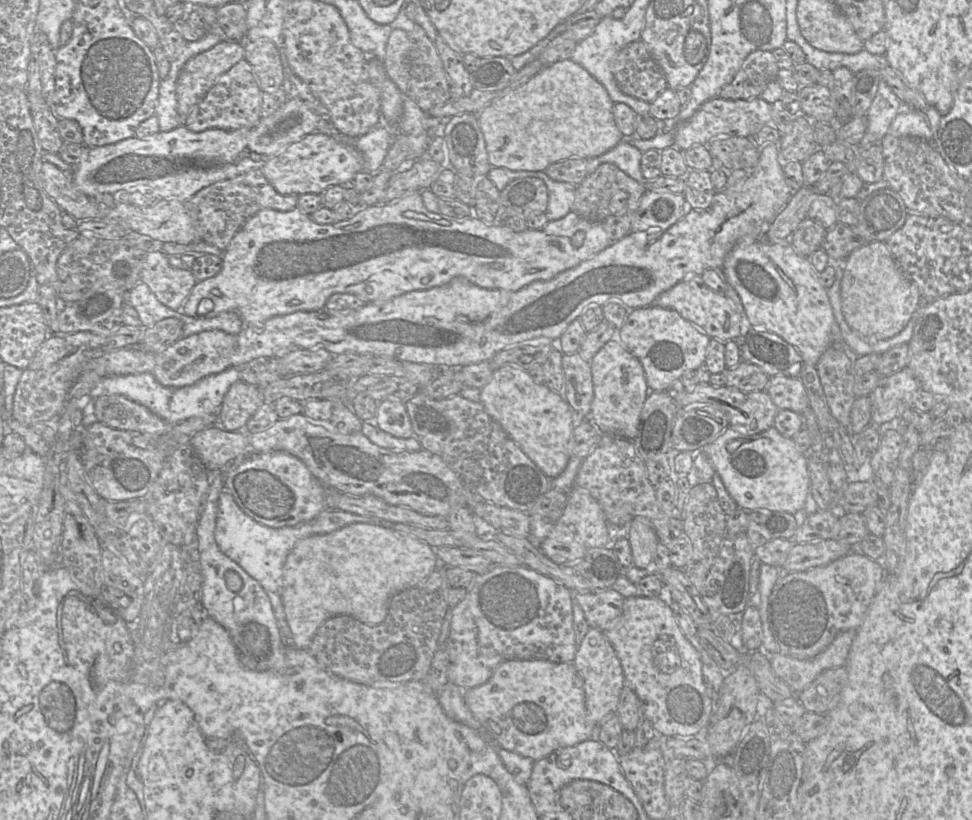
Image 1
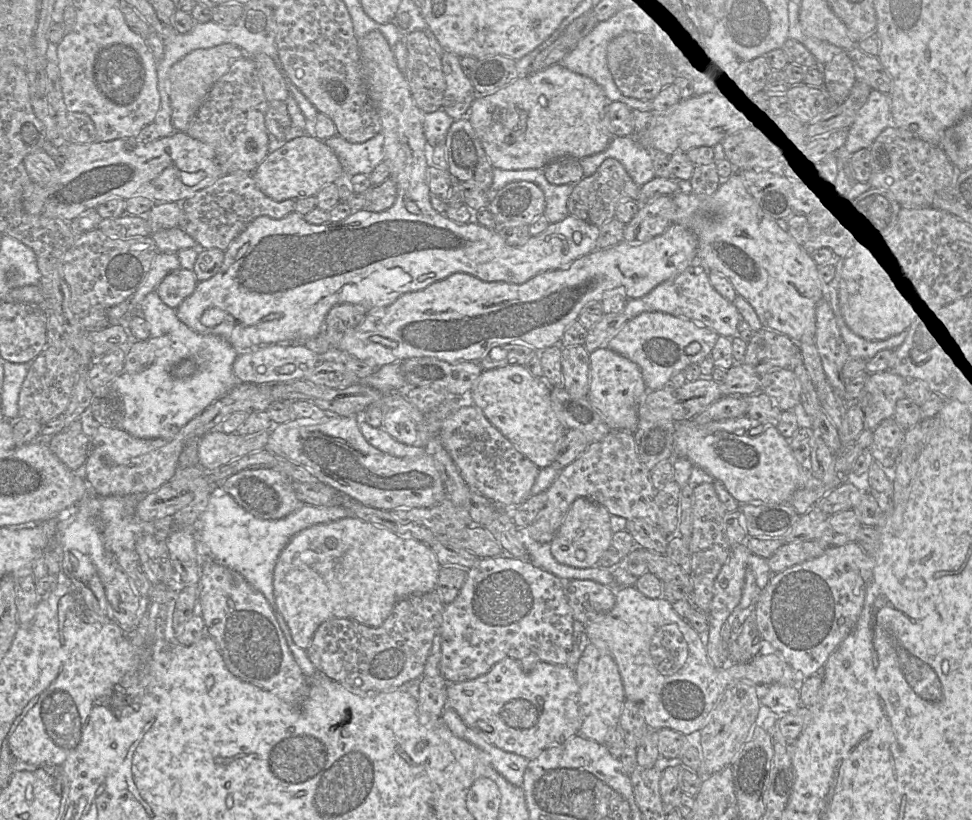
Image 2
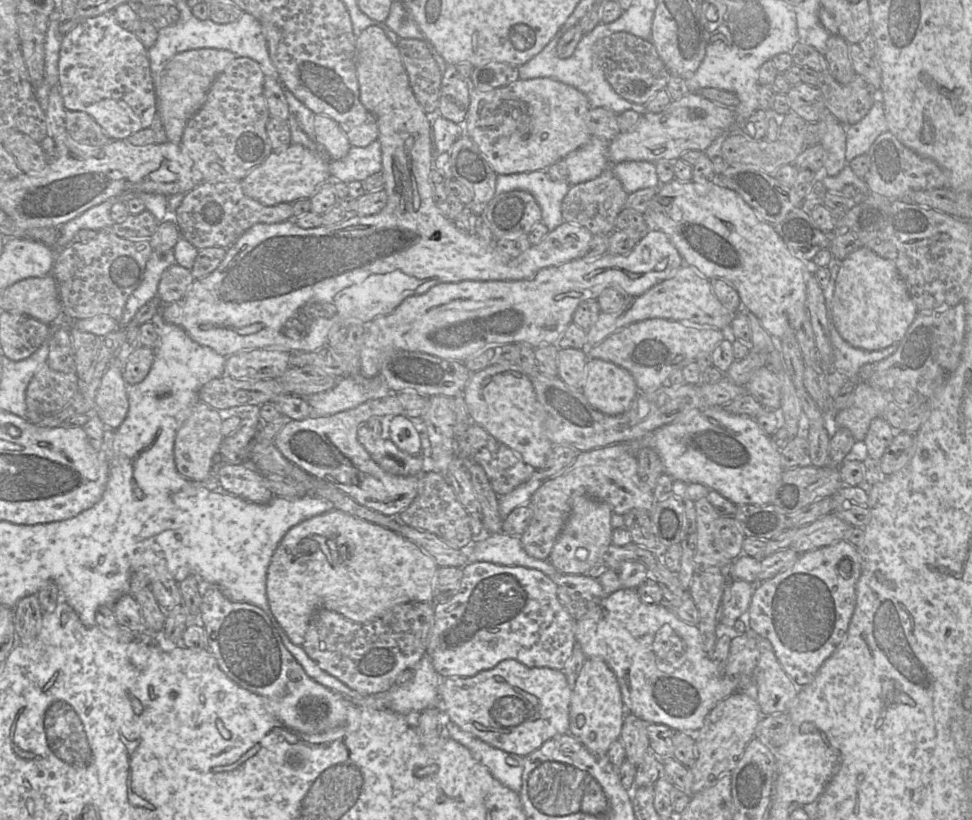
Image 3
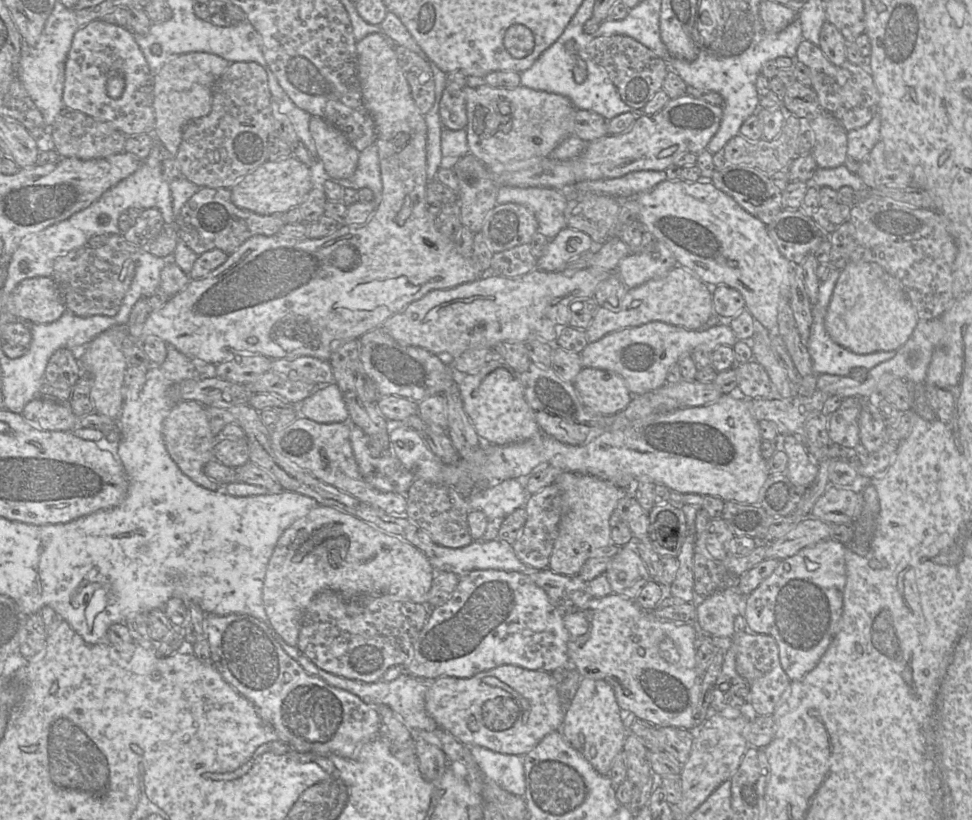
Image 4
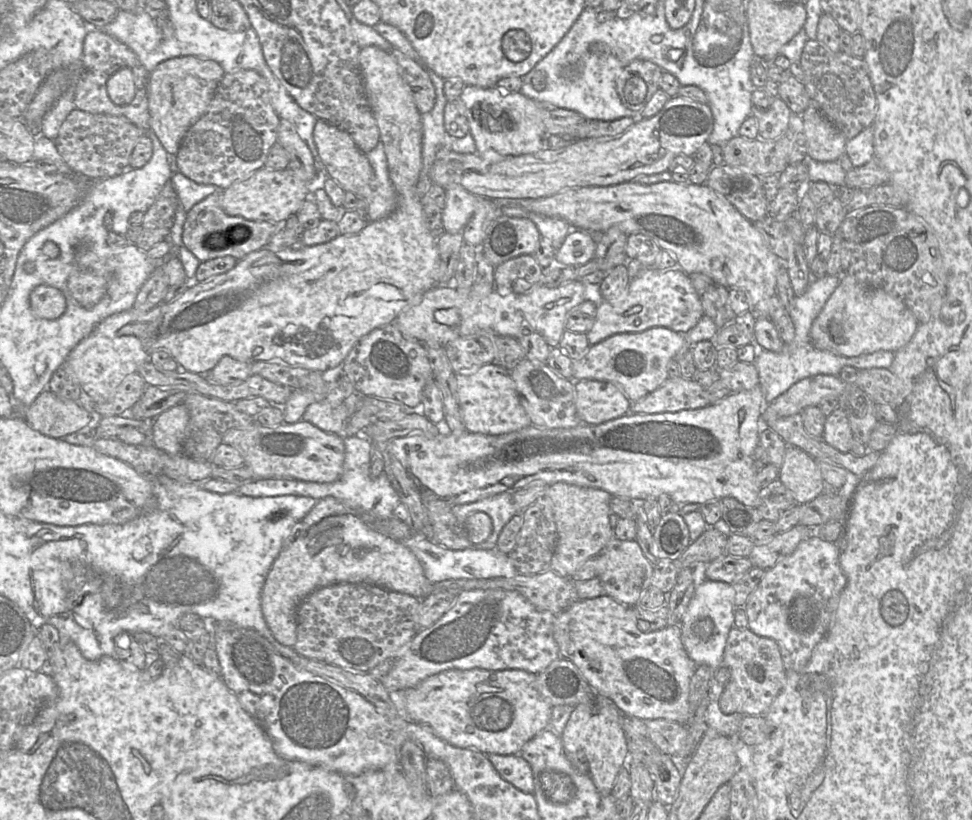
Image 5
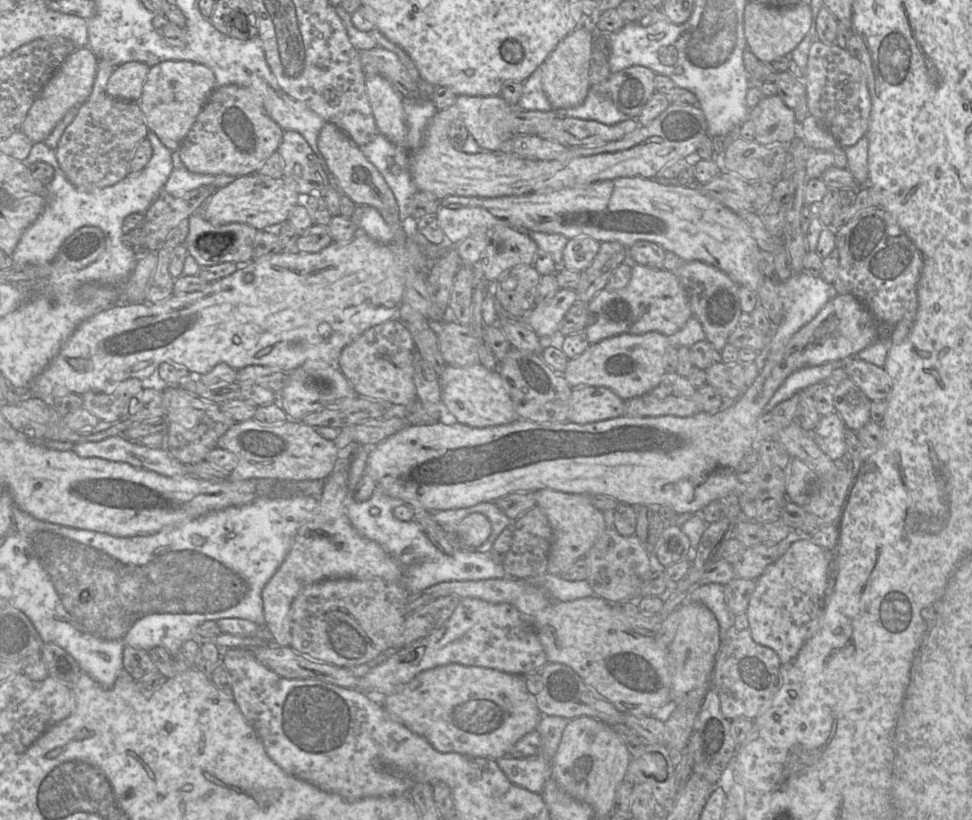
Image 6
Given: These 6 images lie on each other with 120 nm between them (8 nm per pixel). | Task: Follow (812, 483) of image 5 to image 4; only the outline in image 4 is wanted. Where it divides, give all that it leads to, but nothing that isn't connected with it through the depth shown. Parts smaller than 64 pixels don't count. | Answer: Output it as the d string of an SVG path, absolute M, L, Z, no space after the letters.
M793 435L781 439L781 448L788 456L786 475L796 486L809 487L818 474L819 462Z

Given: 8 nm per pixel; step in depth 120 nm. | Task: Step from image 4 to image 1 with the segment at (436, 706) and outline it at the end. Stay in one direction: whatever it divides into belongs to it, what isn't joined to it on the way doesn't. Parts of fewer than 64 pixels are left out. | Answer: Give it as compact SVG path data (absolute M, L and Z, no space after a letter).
M511 659L504 661L497 667L491 678L487 682L485 682L480 686L476 686L470 689L465 689L464 699L468 709L480 723L481 730L483 730L483 732L488 737L491 737L504 749L515 752L524 757L530 758L533 761L542 759L557 749L568 746L574 746L591 737L596 737L596 730L598 728L598 724L594 723L588 715L586 709L586 701L585 701L584 682L573 662L554 663L551 661L541 660L541 659L532 659L532 660Z

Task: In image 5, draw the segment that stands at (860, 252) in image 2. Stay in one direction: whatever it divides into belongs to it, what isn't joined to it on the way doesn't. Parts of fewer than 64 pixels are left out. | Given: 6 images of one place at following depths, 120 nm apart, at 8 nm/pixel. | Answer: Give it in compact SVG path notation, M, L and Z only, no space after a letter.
M852 277L840 279L810 330L815 348L844 357L858 357L879 350L896 353L913 338L919 322L899 298L881 290L866 287Z

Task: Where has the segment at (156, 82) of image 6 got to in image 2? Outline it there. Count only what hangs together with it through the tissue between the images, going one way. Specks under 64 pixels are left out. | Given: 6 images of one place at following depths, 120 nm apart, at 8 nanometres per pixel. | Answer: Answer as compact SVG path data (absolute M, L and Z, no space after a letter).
M226 43L208 49L196 49L171 67L169 75L171 121L176 131L185 132L211 87L243 55L246 54L238 46Z

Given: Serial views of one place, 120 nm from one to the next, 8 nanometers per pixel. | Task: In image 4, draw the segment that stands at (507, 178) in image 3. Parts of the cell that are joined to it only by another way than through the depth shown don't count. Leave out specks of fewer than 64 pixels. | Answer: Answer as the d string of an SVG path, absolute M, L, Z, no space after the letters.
M500 186L497 204L517 203L526 206L536 217L538 232L551 240L567 227L564 211L569 197L569 191L555 188Z

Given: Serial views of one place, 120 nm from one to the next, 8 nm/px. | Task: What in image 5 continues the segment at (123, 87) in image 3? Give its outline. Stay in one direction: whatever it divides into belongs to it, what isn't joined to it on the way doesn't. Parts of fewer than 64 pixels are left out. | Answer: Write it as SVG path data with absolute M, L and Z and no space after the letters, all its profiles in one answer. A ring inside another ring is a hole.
M93 29L89 31L85 37L81 67L77 67L75 71L75 107L91 114L126 117L147 133L151 131L149 129L148 78L149 72L127 45L108 35L102 29ZM124 67L130 68L133 72L136 93L134 99L129 104L116 105L108 96L107 81L114 73Z

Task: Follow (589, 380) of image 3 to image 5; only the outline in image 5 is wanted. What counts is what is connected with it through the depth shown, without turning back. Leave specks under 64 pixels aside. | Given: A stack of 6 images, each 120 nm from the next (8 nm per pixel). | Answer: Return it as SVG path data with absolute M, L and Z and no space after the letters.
M574 381L575 405L581 423L597 425L630 413L631 401L612 382Z

